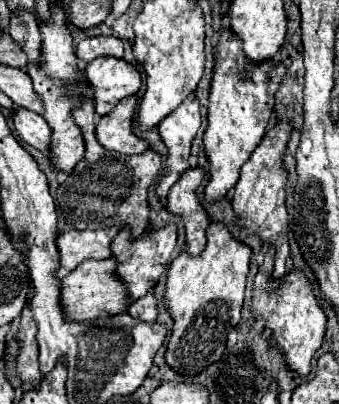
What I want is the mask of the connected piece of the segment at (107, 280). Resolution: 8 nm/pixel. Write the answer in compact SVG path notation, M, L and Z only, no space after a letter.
M87 260L79 264L67 278L61 280L61 304L73 320L93 320L101 316L115 316L129 308L127 286L115 276L115 260Z

